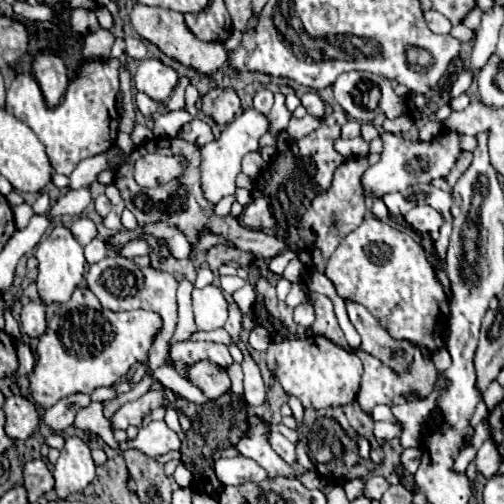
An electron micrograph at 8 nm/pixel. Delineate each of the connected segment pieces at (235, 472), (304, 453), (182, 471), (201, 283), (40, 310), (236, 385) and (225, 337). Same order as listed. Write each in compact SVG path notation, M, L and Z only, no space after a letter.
M242 456L216 460L214 472L216 472L218 480L224 486L238 486L238 484L246 484L246 482L260 482L260 480L266 478L264 470L254 460L248 460L248 458L242 458Z
M303 442L296 443L296 454L297 454L297 461L305 467L307 470L312 471L315 470L314 463L308 456L308 448L306 447Z
M180 464L180 466L176 468L176 472L174 472L174 480L178 482L180 488L190 488L192 474L190 474L190 470L188 470L184 464Z
M202 267L197 271L197 276L194 285L197 288L204 288L212 284L214 278L214 274L209 268Z
M28 302L22 306L20 314L20 326L30 338L38 338L46 330L46 320L44 320L44 304L42 302Z
M234 362L226 370L228 370L228 376L232 380L232 392L236 392L238 396L242 396L242 368L240 368L240 364Z
M216 330L216 332L196 332L196 340L212 340L220 344L230 344L230 334L226 330Z

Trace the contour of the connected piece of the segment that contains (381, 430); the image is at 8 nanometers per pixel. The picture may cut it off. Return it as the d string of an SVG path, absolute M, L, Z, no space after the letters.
M376 422L374 436L380 440L394 440L402 434L402 422Z

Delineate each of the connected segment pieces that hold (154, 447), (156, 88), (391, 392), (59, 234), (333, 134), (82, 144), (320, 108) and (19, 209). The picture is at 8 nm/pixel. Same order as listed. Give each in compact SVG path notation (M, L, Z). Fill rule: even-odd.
M150 422L148 426L142 426L138 430L138 436L134 439L128 439L119 443L119 450L128 449L140 450L146 456L158 458L160 454L166 454L170 450L178 450L181 447L181 441L174 430L166 426L166 422Z
M146 58L140 62L134 74L134 86L138 92L148 94L156 102L164 102L178 82L178 72L156 58Z
M358 348L354 352L362 360L362 364L364 364L362 384L360 384L360 392L358 392L358 398L356 398L364 412L370 414L376 404L388 404L388 406L392 406L392 404L402 404L402 402L412 400L412 396L408 398L404 394L418 394L420 398L426 398L432 392L432 386L434 386L434 380L436 380L436 366L432 364L432 358L426 356L424 352L416 350L414 360L412 360L408 372L402 372L402 374L396 374L392 368L384 366L378 358L374 358L372 354L364 352L362 348Z
M58 224L48 238L44 238L34 256L38 258L38 292L42 296L44 302L68 302L74 288L80 284L82 276L84 276L84 248L82 244L74 238L74 234L70 232L68 226Z
M336 108L318 130L298 142L300 154L312 158L312 162L316 164L316 182L322 190L330 188L336 168L346 162L346 158L334 150L334 142L340 138L340 128L344 126L344 122L346 112L342 108Z
M118 58L86 60L78 68L78 76L74 76L68 84L64 102L56 108L46 106L40 86L34 82L32 74L24 72L12 80L6 98L6 110L32 128L38 140L46 146L48 160L58 174L68 176L80 160L104 154L116 142L120 122L120 114L116 110L116 92L120 88L118 68Z
M306 92L302 96L302 104L308 110L308 114L312 114L312 116L322 116L326 112L326 104L320 100L320 96L316 92Z
M18 204L18 206L14 206L12 208L12 212L14 212L14 220L16 220L16 226L18 228L24 228L26 224L28 224L28 220L34 216L34 210L32 210L32 206L30 204Z

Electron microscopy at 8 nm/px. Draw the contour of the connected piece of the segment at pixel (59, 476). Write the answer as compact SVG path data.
M70 436L60 452L58 462L54 464L54 480L58 498L66 498L72 492L84 490L94 480L94 460L90 456L90 446L84 438Z

